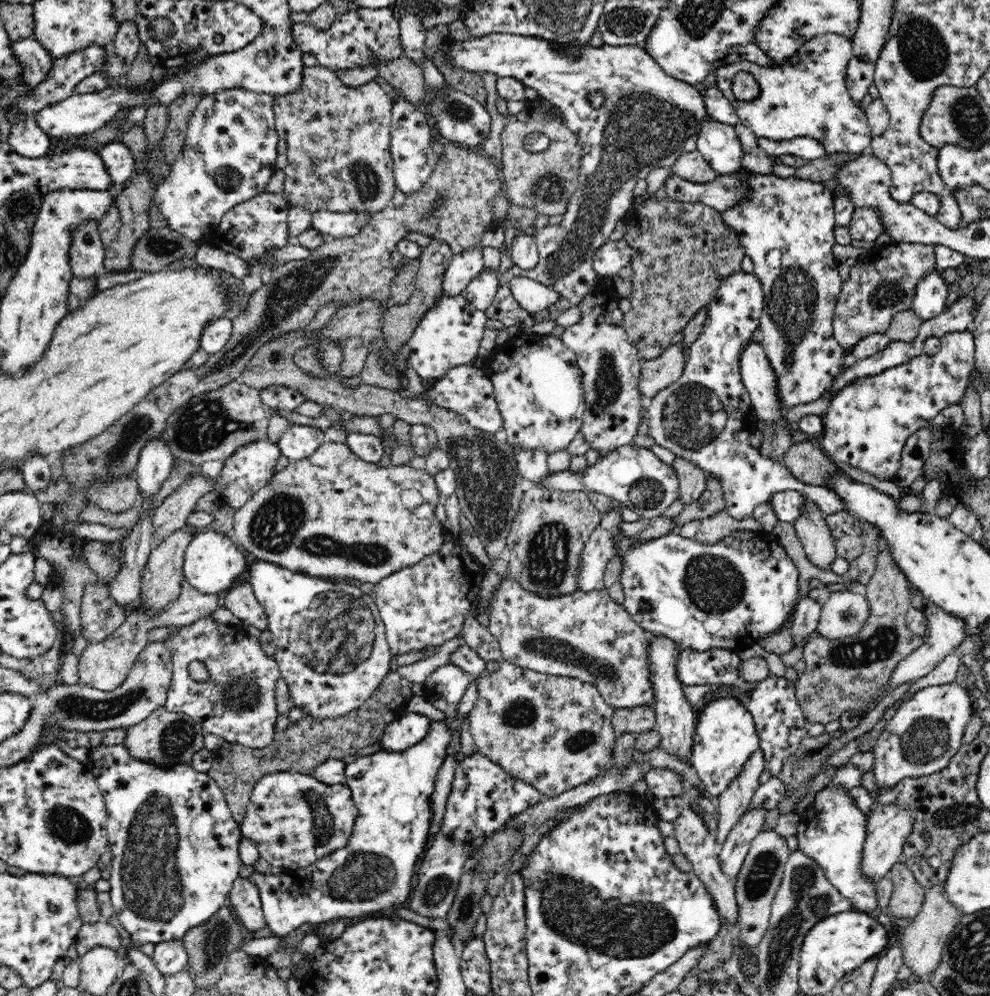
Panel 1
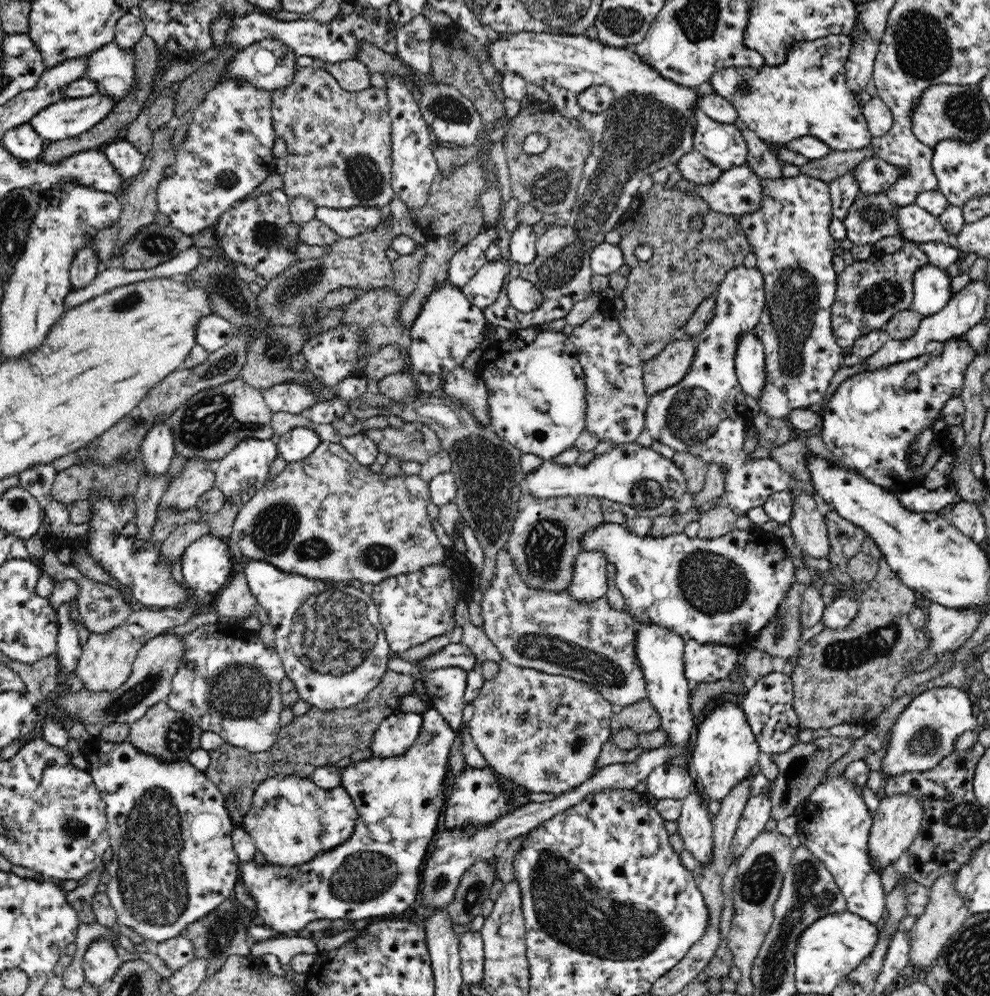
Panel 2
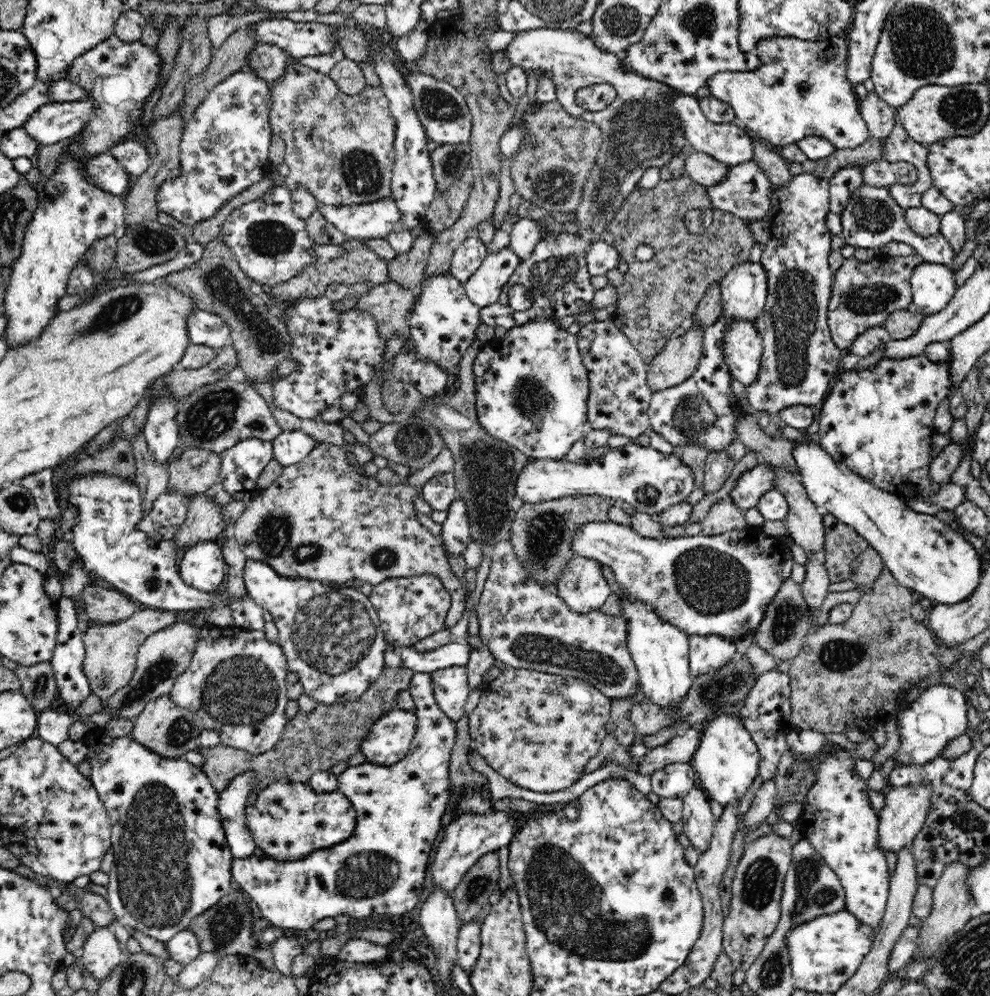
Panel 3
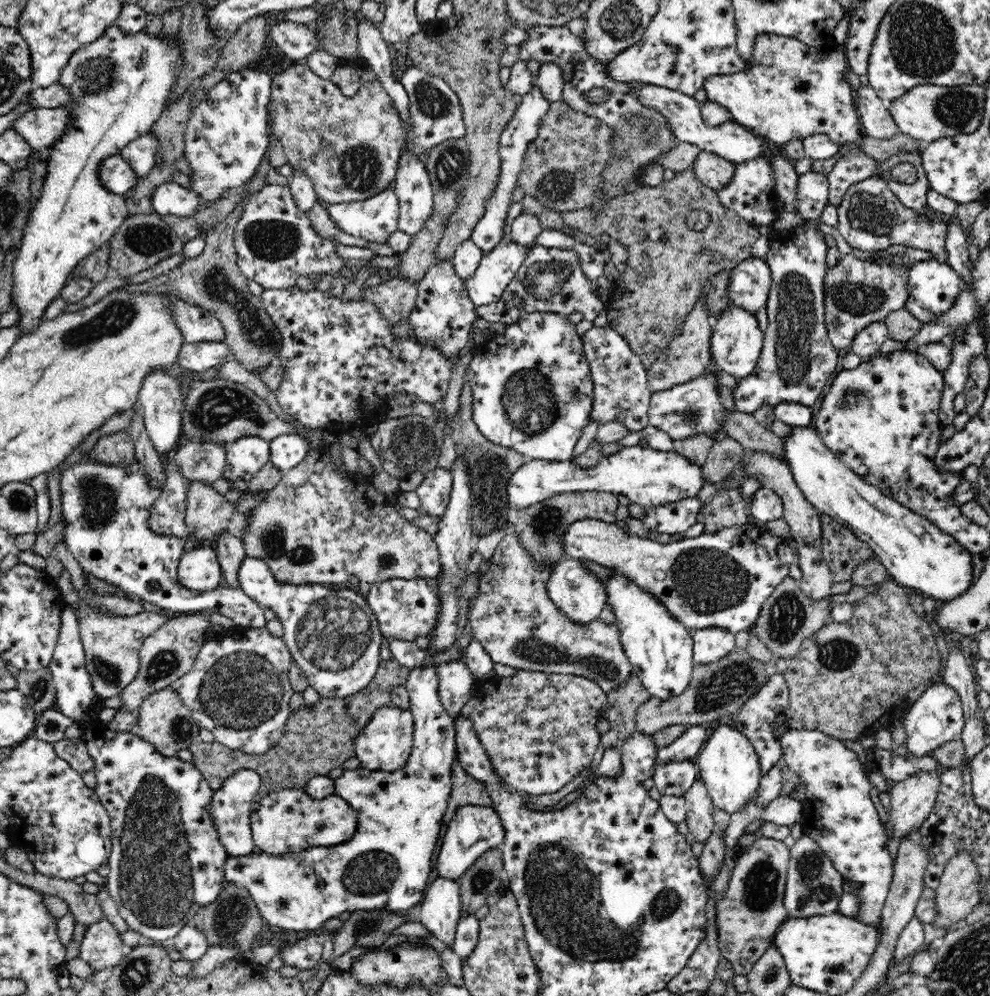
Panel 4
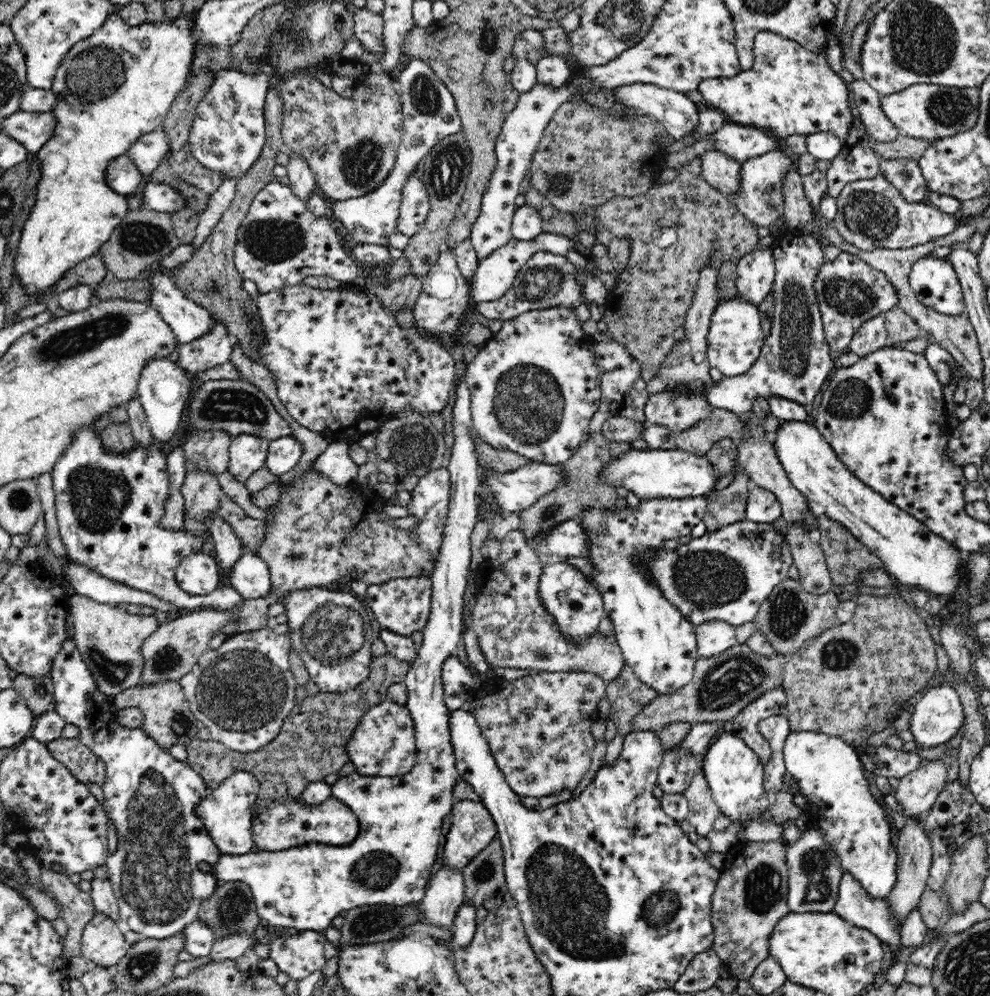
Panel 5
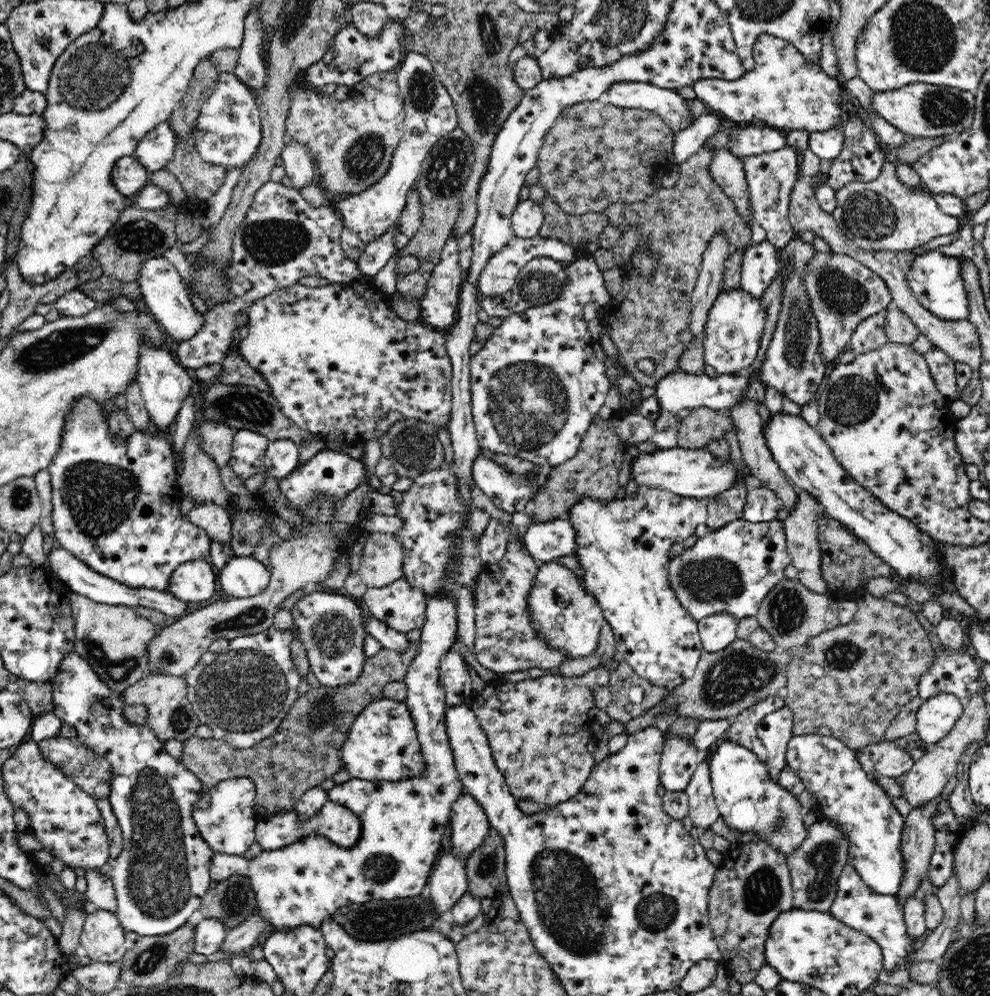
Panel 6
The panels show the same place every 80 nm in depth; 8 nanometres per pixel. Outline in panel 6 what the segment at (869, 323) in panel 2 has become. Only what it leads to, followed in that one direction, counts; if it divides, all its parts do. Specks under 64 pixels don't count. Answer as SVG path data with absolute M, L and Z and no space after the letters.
M815 251L812 260L806 264L802 283L810 301L810 309L818 323L818 348L826 366L833 366L838 361L840 352L847 348L852 333L861 320L892 305L890 291L880 275L845 254Z

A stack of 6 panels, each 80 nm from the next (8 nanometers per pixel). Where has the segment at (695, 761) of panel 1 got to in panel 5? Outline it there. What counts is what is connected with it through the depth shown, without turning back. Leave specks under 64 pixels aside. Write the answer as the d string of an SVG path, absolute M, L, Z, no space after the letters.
M731 732L722 733L720 737L718 738L716 737L716 739L710 745L710 748L707 750L706 754L704 754L704 756L700 758L700 761L703 767L704 774L706 775L706 780L708 781L713 799L715 800L715 803L718 805L720 812L726 815L730 819L730 822L738 823L738 825L742 825L742 826L746 826L750 823L755 823L755 822L761 823L762 821L768 822L768 823L776 823L776 825L780 825L780 827L782 827L783 829L782 837L778 840L780 841L780 843L784 843L784 845L790 846L790 845L793 845L796 841L800 840L800 838L803 836L803 832L800 831L800 829L798 828L794 820L788 820L788 822L784 822L784 824L777 824L777 822L775 822L775 820L773 820L773 818L771 818L771 816L767 814L767 812L769 811L769 808L775 803L775 794L777 792L774 792L772 794L770 794L770 792L767 792L767 790L765 789L765 784L764 784L765 765L760 762L759 756L754 751L752 751L752 749L748 747L748 745L746 745L746 743L744 743L744 741L740 739L740 737L736 735L732 735Z

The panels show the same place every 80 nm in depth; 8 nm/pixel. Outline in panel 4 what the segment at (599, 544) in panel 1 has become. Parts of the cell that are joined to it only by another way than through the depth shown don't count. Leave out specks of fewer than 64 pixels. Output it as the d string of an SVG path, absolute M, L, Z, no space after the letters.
M578 559L556 562L548 572L548 576L546 591L549 600L552 600L556 609L560 610L560 613L566 616L569 622L588 626L600 618L607 602L604 586L599 578L580 564Z

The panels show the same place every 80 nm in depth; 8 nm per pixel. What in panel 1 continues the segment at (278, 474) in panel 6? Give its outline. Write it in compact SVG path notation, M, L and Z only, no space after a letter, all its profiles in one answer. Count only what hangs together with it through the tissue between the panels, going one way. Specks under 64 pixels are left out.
M292 424L277 442L281 455L290 461L308 458L324 442L324 434L319 428Z

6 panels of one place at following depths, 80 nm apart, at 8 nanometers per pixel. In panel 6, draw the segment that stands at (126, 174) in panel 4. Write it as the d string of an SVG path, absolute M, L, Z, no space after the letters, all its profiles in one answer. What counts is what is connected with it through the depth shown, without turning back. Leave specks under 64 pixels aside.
M133 155L124 156L117 160L111 177L115 187L125 197L131 197L150 182L151 173Z

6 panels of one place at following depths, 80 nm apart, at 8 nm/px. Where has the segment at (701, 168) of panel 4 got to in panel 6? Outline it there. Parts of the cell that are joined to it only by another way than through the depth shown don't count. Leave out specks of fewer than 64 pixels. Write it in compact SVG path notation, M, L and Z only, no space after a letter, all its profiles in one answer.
M718 150L711 162L710 172L712 178L734 203L738 215L745 221L747 226L751 226L752 222L756 223L756 217L754 217L754 211L752 211L743 163L742 159L736 158L731 152Z

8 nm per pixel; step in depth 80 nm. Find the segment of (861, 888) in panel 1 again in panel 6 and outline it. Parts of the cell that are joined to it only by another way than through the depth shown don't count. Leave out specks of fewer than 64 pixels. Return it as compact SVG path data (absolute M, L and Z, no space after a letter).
M793 735L787 744L786 758L787 765L816 798L815 811L839 824L850 839L848 863L874 892L895 896L905 873L901 849L905 816L896 809L892 797L862 768L855 751L834 737Z

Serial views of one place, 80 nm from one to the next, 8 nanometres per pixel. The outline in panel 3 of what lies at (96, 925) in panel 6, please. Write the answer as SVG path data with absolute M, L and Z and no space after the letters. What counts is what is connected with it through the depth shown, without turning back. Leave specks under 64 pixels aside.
M96 926L79 952L81 964L94 978L105 979L124 960L120 941L109 926Z

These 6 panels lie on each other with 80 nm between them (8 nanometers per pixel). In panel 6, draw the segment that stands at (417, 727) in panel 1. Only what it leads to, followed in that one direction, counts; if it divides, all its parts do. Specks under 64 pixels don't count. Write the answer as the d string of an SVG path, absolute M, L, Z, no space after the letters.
M387 697L366 704L355 717L340 748L340 763L350 778L360 780L399 781L421 777L425 760L407 704Z

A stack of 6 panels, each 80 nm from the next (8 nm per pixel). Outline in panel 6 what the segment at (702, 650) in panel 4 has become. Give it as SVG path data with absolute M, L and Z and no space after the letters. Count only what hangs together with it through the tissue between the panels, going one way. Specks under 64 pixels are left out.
M716 612L699 621L699 634L704 652L717 652L738 639L738 619L727 612Z

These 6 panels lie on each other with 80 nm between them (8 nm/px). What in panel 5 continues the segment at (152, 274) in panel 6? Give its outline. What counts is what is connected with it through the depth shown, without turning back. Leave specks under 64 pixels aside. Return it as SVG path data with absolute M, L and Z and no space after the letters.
M154 262L146 268L146 270L148 269L150 269L150 278L146 278L148 285L150 285L148 302L160 313L160 317L170 327L170 331L176 336L176 340L179 343L188 343L208 334L208 330L212 328L212 316L204 307L190 300L185 292L178 288L175 276L173 276L176 268L163 268L163 266L159 266L158 262Z

